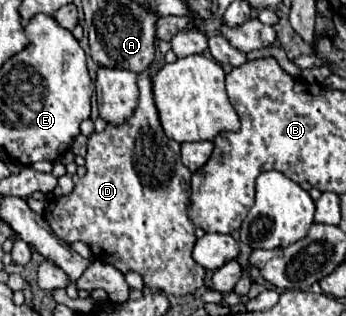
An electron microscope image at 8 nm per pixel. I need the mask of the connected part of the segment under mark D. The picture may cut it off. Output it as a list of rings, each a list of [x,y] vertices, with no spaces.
[[[143,73],[139,75],[139,105],[133,113],[131,119],[127,119],[123,125],[115,127],[115,125],[107,125],[103,133],[97,133],[97,135],[91,135],[89,137],[89,145],[87,145],[87,155],[85,155],[85,167],[87,167],[87,173],[85,177],[73,177],[73,191],[65,197],[57,197],[57,199],[51,199],[45,207],[45,219],[47,223],[51,225],[53,233],[59,235],[59,239],[67,241],[67,243],[73,243],[73,241],[81,241],[85,243],[91,253],[93,253],[93,259],[95,261],[101,261],[101,263],[111,263],[113,267],[117,267],[121,273],[127,273],[127,271],[135,271],[143,277],[143,283],[151,289],[157,289],[157,291],[163,291],[165,295],[187,295],[187,293],[193,293],[197,291],[203,283],[205,283],[205,269],[193,261],[191,257],[191,251],[193,251],[193,245],[195,245],[195,225],[193,221],[189,219],[187,215],[187,207],[189,207],[189,197],[191,197],[191,171],[187,171],[187,167],[181,163],[181,155],[179,155],[179,143],[165,137],[163,135],[163,129],[159,127],[159,115],[155,111],[155,101],[151,99],[151,77],[149,73]]]

